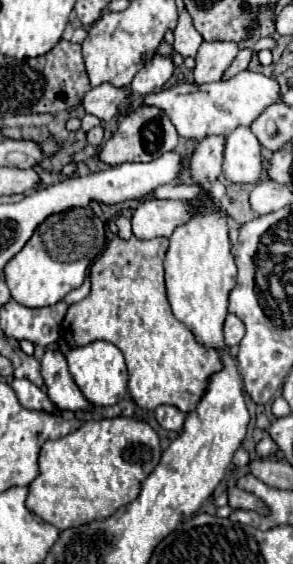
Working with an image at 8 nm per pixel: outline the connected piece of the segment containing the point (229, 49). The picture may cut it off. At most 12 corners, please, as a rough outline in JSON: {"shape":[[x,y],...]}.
{"shape":[[203,42],[195,84],[219,80],[239,52],[237,42]]}

